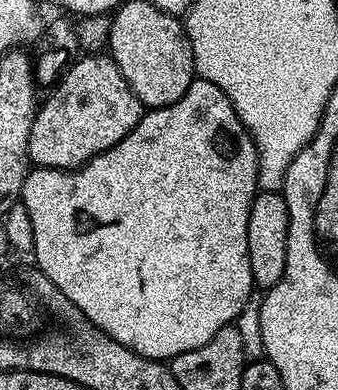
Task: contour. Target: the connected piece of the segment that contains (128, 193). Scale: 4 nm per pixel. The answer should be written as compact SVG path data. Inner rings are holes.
M196 78L185 89L185 97L173 101L173 105L165 105L148 110L139 118L139 123L117 145L105 149L97 157L90 159L78 169L63 171L59 167L35 167L28 170L27 180L23 186L21 201L25 209L29 209L29 221L33 221L33 241L38 270L43 272L77 309L95 327L100 327L105 334L113 337L121 345L132 347L150 359L170 361L181 353L189 353L193 349L201 349L223 327L232 326L245 309L246 302L255 287L253 273L249 269L249 261L223 261L223 245L211 243L227 243L227 227L243 227L243 203L253 205L259 187L259 154L245 125L237 117L229 97L213 81Z

